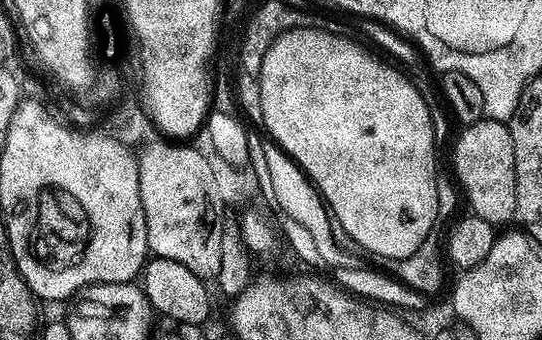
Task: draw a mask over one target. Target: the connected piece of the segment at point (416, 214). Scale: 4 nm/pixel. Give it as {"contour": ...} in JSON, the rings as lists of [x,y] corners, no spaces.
{"contour":[[[296,28],[290,29],[276,38],[270,57],[262,69],[262,106],[268,110],[271,127],[276,127],[278,141],[286,144],[286,149],[318,177],[318,185],[326,189],[326,197],[330,197],[330,205],[338,209],[338,217],[342,217],[342,225],[362,241],[362,245],[370,245],[370,249],[378,249],[378,253],[390,253],[390,257],[401,257],[414,249],[422,237],[426,237],[426,229],[430,229],[430,221],[434,221],[434,181],[440,176],[440,169],[434,162],[434,121],[430,118],[430,109],[422,98],[422,93],[401,73],[401,68],[393,69],[385,65],[378,57],[373,57],[362,45],[353,41],[353,36],[330,34],[324,29]]]}

